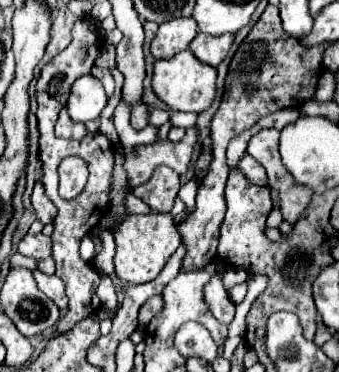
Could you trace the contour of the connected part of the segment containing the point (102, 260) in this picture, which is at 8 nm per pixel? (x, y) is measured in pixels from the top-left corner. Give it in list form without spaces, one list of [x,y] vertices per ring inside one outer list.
[[[100,232],[100,238],[102,238],[102,252],[96,256],[94,266],[96,266],[98,270],[102,270],[104,274],[112,276],[112,274],[114,274],[114,264],[112,264],[114,244],[112,244],[112,234],[110,234],[110,232]]]

